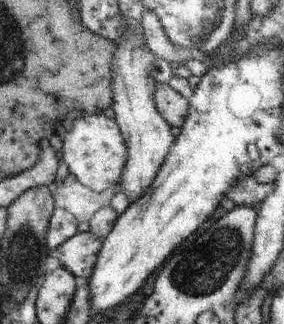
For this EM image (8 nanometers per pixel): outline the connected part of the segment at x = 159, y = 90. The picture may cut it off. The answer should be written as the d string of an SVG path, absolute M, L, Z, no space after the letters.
M156 84L154 103L170 127L182 127L187 116L189 100L174 91L168 84Z

